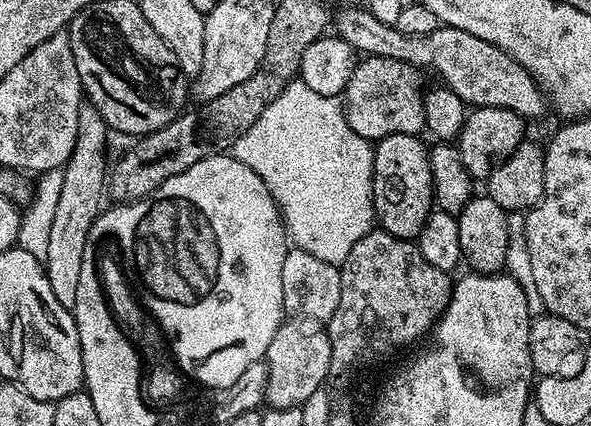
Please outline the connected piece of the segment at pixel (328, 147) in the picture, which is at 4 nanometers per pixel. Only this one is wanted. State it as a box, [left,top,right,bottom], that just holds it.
[233,80,376,266]

